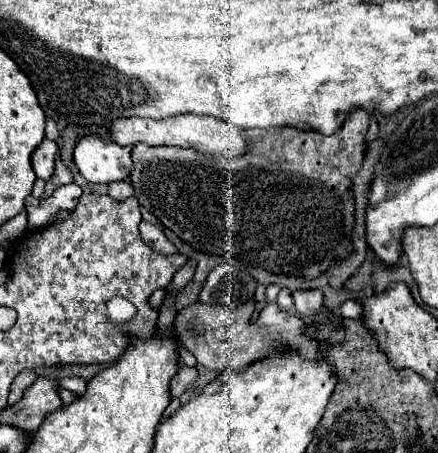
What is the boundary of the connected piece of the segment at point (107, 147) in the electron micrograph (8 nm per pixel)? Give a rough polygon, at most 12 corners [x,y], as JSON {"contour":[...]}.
{"contour":[[83,137],[73,151],[91,183],[123,181],[131,147]]}

